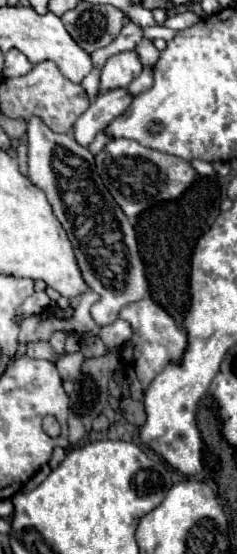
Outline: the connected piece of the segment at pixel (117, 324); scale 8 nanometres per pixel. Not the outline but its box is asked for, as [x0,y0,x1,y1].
[99,318,135,352]

